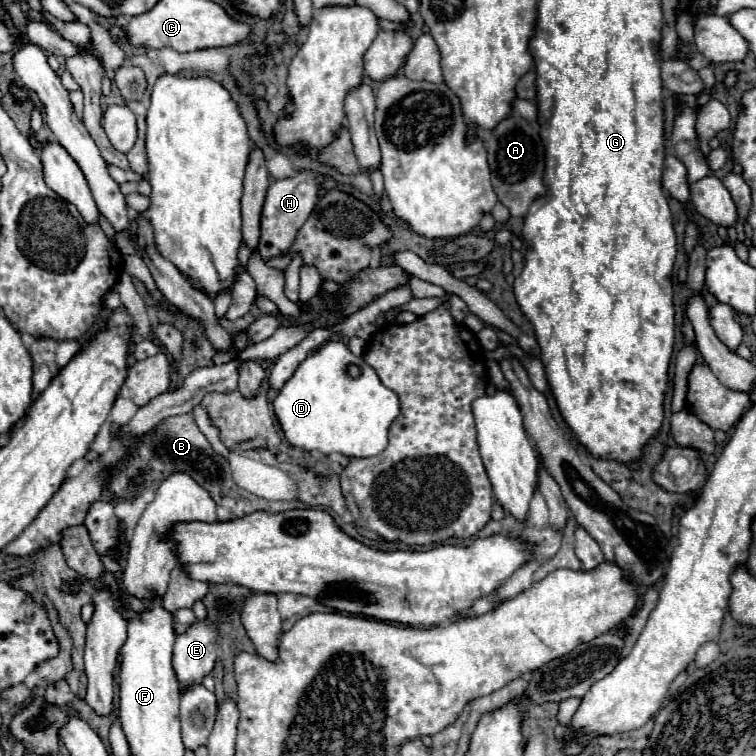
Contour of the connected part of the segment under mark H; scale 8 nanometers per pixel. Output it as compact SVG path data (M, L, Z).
M301 172L293 178L275 180L265 196L263 216L261 216L261 240L259 240L259 254L267 262L275 256L283 256L291 250L293 240L303 226L303 222L309 218L317 204L317 190L319 190L321 178L317 178L313 172Z

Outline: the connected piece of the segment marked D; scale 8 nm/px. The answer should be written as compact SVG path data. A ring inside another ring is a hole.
M325 342L317 350L309 352L275 396L273 408L291 446L307 452L321 452L325 456L339 452L347 458L369 458L381 454L389 444L389 428L401 412L399 396L391 388L383 386L377 372L365 364L361 356L351 354L341 342Z

